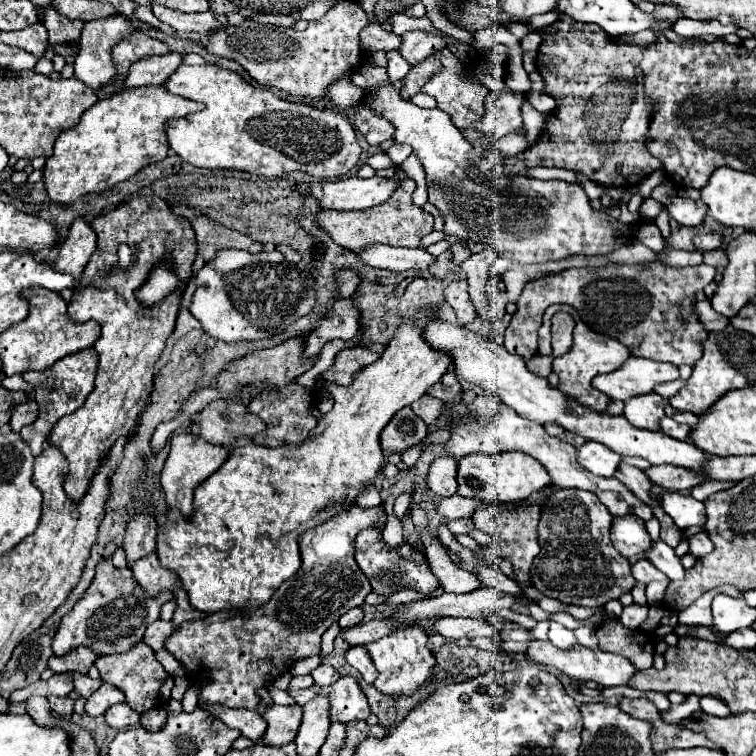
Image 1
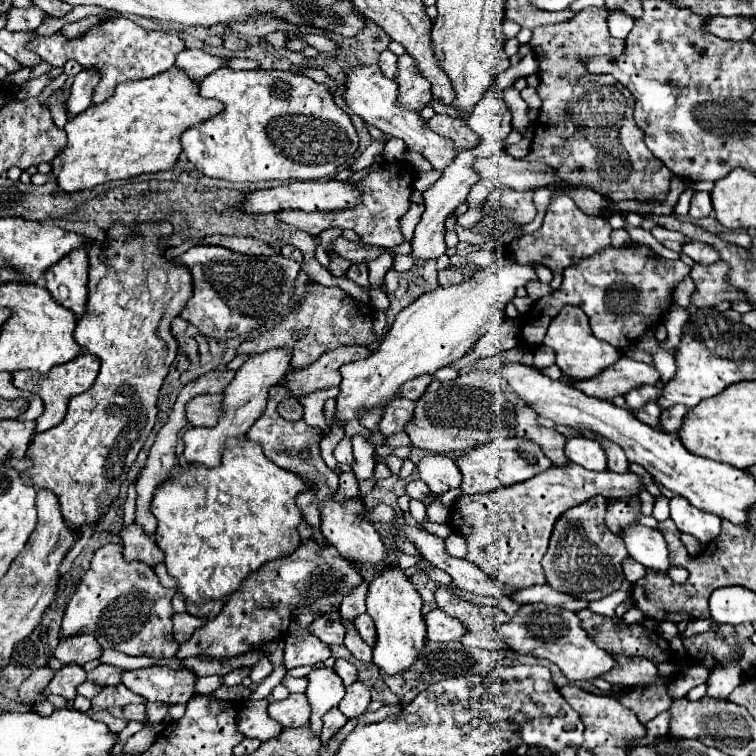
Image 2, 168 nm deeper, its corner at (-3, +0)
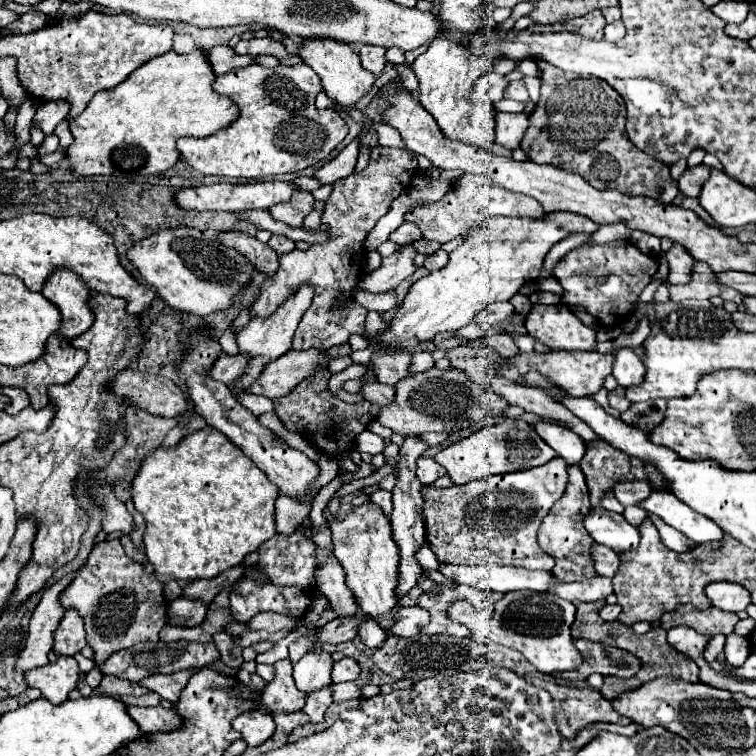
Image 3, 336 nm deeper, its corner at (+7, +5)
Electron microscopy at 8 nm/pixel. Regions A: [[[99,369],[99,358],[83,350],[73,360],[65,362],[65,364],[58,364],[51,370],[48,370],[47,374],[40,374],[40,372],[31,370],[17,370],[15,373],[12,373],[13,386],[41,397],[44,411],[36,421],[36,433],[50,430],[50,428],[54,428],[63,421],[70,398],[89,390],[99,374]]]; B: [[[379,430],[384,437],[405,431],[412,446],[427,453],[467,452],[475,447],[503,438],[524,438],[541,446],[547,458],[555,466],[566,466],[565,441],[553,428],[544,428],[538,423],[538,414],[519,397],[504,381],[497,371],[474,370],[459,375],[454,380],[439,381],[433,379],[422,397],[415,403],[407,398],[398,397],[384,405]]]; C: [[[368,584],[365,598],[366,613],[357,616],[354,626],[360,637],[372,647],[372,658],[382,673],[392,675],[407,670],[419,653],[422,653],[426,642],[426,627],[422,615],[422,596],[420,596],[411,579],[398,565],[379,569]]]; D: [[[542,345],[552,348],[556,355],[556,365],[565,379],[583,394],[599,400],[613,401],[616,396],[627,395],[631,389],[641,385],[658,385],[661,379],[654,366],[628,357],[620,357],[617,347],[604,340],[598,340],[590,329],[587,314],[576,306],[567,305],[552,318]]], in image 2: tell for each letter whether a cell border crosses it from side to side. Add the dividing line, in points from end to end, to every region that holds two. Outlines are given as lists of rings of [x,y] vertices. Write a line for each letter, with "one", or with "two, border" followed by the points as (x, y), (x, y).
A: one
B: two, border (414, 403), (413, 416), (405, 425), (404, 430)
C: two, border (366, 612), (375, 627), (374, 647)
D: two, border (619, 356), (613, 364), (592, 377), (569, 382)

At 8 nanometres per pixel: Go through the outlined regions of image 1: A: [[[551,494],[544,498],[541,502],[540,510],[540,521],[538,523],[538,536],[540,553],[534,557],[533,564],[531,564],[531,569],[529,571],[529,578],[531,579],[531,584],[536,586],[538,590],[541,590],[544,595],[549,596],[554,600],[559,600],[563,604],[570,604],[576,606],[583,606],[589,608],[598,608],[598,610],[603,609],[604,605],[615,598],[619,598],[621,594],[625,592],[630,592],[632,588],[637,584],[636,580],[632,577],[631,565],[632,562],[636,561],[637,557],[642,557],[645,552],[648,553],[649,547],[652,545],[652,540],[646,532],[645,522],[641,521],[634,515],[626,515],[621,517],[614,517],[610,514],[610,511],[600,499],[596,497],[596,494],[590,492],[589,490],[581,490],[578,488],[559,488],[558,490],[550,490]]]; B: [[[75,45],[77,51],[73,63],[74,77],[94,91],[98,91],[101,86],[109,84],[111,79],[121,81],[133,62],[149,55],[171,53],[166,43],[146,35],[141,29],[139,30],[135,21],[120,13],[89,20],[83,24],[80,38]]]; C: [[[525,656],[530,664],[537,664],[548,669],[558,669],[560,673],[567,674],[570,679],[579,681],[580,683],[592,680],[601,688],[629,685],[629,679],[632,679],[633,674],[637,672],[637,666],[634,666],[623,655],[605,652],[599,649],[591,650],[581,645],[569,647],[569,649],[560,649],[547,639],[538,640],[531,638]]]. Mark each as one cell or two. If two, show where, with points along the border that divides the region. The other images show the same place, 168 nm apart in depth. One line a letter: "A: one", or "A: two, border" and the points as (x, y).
A: two, border (614, 517), (609, 533), (610, 541), (631, 562)
B: two, border (138, 30), (122, 39), (111, 51), (116, 67), (113, 78)
C: one

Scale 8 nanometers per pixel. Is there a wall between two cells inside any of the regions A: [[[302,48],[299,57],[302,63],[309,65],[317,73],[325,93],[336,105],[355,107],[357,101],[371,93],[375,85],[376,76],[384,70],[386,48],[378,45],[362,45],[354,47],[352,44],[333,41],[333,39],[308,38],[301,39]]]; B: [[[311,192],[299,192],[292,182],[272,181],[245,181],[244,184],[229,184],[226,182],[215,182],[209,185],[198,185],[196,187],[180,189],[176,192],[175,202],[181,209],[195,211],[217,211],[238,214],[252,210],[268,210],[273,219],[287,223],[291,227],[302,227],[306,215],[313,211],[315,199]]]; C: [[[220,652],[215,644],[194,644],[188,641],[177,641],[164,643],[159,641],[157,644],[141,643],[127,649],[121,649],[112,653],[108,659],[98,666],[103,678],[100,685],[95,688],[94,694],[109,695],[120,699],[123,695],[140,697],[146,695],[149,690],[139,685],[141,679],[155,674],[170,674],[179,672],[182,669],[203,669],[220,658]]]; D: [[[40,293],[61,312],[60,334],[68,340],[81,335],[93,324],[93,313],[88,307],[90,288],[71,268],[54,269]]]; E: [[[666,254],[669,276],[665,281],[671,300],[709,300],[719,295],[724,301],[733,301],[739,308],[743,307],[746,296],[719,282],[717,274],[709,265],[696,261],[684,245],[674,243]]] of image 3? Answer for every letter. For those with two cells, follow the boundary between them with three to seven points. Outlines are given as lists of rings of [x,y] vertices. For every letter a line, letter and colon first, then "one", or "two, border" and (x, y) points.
A: two, border (357, 47), (361, 65), (375, 76)
B: two, border (298, 191), (289, 200), (273, 204), (268, 210)
C: two, border (103, 676), (109, 674), (121, 679), (138, 682)
D: one
E: two, border (697, 261), (693, 265), (687, 282), (668, 284)

